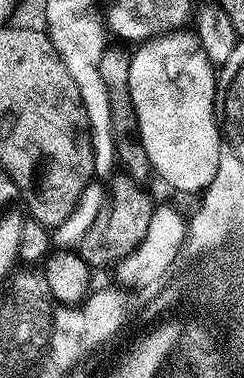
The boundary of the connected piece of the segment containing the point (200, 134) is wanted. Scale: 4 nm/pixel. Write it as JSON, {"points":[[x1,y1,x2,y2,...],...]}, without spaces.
{"points":[[176,29,168,31,165,35,156,35,154,39,148,39,140,42,139,47,130,56,129,65,129,93,131,94,132,105,135,108,136,121,138,123,138,142,142,143,145,153,148,155,148,161,153,168,154,174,159,174,165,182,171,187,176,187,179,191,197,191,197,193,206,192,207,186,213,181,213,177,218,173,218,157,220,142,220,124,217,122,217,71,206,56,205,49,199,40,196,32,189,29]]}

